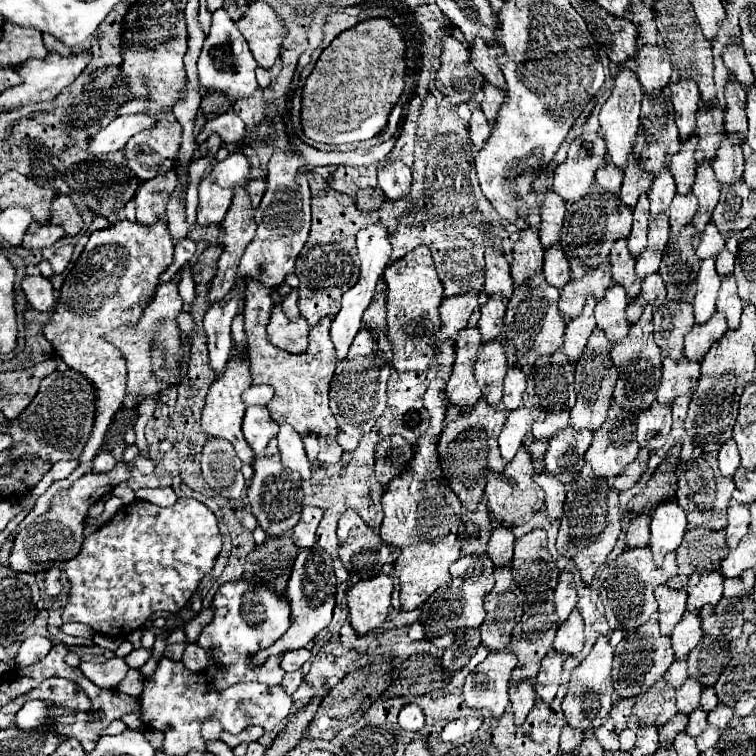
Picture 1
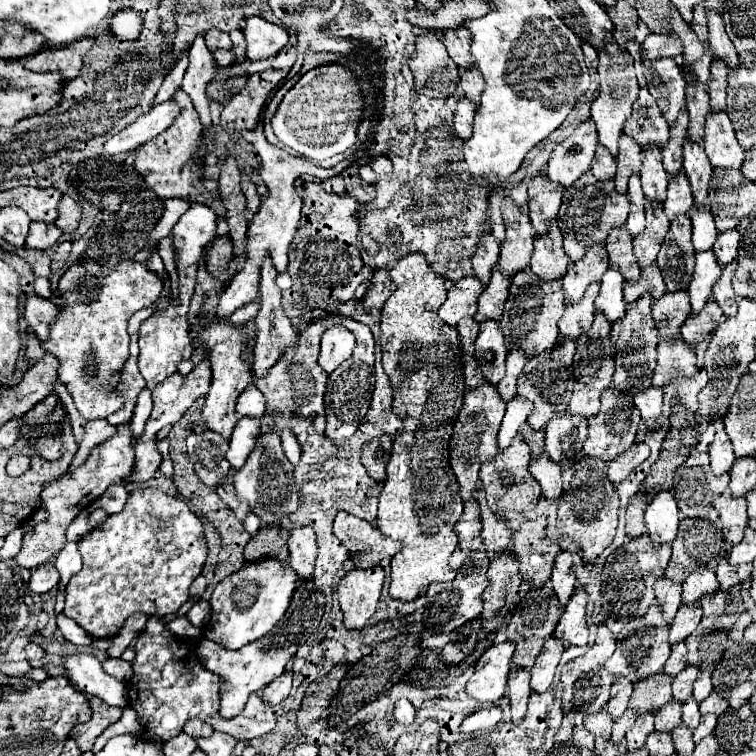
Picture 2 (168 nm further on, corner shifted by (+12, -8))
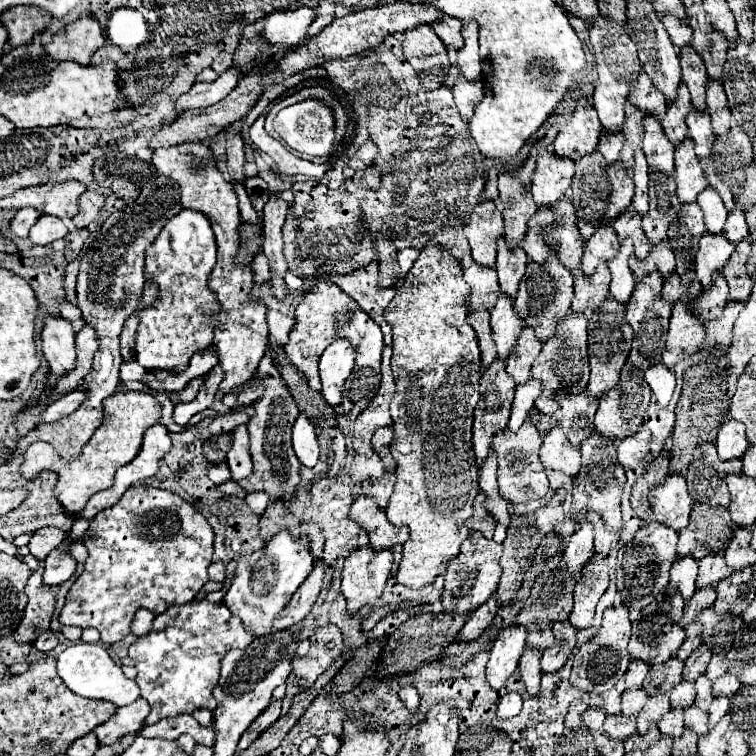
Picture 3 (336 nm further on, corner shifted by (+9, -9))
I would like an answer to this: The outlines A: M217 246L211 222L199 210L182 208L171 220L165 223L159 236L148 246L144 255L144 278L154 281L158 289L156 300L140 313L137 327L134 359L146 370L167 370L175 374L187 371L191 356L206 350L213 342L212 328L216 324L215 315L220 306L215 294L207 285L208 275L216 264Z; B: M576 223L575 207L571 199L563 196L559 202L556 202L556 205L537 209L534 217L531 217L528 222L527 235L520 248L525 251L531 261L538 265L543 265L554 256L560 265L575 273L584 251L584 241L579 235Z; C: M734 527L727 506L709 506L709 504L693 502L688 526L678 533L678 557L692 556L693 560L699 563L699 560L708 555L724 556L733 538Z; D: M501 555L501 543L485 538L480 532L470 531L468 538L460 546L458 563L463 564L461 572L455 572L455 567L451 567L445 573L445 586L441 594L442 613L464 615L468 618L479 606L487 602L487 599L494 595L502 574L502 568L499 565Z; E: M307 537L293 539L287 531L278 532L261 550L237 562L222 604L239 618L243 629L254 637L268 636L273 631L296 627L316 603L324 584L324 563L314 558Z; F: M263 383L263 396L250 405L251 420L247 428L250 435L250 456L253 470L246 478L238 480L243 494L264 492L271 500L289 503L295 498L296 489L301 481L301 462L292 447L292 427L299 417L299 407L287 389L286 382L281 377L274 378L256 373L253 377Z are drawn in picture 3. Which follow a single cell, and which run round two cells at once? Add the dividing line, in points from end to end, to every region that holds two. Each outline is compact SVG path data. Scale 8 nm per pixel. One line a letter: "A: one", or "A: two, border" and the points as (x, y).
A: one
B: one
C: one
D: one
E: two, border (314, 558), (310, 572), (294, 591), (290, 602), (274, 619), (274, 630)
F: one

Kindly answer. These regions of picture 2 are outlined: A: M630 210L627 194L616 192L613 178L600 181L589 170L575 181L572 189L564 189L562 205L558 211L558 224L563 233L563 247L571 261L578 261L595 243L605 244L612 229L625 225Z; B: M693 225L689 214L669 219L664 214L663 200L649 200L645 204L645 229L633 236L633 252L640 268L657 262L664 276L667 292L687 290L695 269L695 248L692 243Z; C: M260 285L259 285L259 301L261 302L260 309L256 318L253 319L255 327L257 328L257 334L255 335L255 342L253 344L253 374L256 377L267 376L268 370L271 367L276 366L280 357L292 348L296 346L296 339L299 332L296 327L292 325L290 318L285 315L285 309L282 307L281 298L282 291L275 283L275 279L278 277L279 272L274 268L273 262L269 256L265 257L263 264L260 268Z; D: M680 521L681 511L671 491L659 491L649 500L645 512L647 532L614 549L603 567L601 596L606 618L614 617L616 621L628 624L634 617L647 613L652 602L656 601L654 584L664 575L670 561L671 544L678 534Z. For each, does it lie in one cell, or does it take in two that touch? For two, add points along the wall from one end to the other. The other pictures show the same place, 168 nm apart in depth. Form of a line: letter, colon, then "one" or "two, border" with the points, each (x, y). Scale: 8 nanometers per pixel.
A: one
B: two, border (671, 220), (657, 252), (657, 261)
C: one
D: two, border (647, 532), (648, 538), (655, 546), (663, 543), (670, 544)

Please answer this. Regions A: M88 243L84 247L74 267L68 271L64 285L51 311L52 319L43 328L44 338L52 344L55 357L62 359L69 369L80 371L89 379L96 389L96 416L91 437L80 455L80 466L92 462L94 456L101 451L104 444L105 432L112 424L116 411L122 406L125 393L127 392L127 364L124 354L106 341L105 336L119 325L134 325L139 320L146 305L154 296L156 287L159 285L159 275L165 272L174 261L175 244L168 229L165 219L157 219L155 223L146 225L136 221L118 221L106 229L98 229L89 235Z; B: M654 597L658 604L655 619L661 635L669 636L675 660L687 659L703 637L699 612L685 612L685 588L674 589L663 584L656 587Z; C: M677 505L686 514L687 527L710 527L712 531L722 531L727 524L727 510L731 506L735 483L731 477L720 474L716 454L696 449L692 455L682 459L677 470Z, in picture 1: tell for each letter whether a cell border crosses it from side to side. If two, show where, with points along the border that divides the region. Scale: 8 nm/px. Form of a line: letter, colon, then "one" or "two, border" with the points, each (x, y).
A: one
B: two, border (684, 611), (677, 623), (669, 635)
C: one

